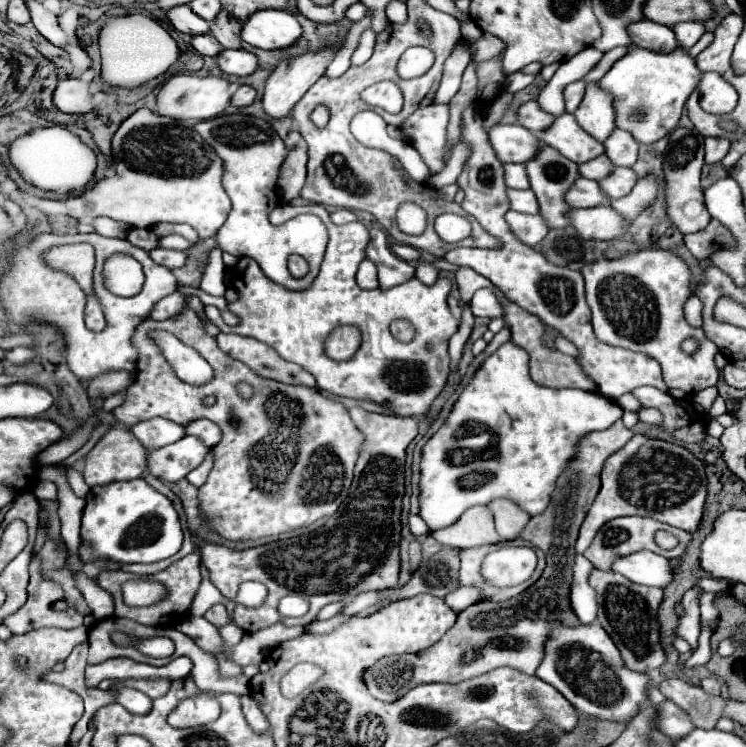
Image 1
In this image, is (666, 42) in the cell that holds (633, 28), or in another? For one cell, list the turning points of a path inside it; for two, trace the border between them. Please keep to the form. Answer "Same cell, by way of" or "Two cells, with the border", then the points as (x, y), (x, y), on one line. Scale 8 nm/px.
Same cell, by way of (654, 32)

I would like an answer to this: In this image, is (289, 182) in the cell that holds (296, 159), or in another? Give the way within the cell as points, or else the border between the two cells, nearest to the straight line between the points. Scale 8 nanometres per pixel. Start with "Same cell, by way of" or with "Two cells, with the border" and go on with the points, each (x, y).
Same cell, by way of (299, 172)

